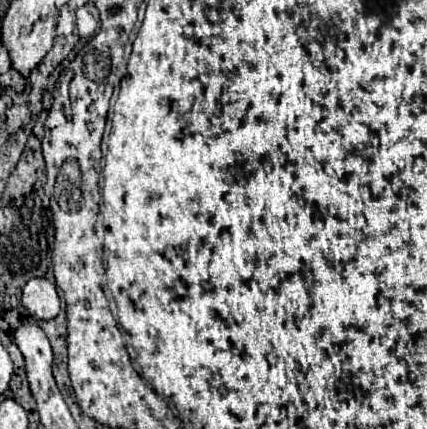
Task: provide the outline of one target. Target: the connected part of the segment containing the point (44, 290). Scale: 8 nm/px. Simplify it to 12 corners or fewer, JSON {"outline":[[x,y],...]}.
{"outline":[[32,278],[22,290],[22,304],[36,320],[60,312],[56,286]]}

